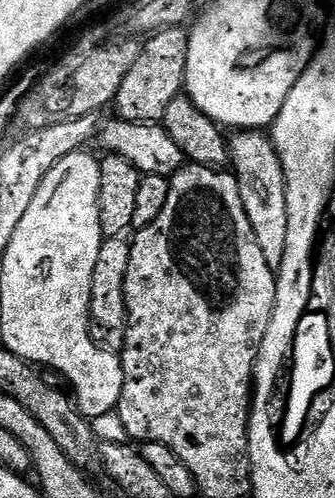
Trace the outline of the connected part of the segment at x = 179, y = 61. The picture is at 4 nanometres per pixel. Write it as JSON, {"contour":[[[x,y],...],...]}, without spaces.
{"contour":[[[183,27],[161,29],[142,42],[139,58],[121,82],[113,102],[114,116],[120,121],[136,121],[142,125],[159,123],[169,103],[184,92],[185,55],[188,30]]]}

